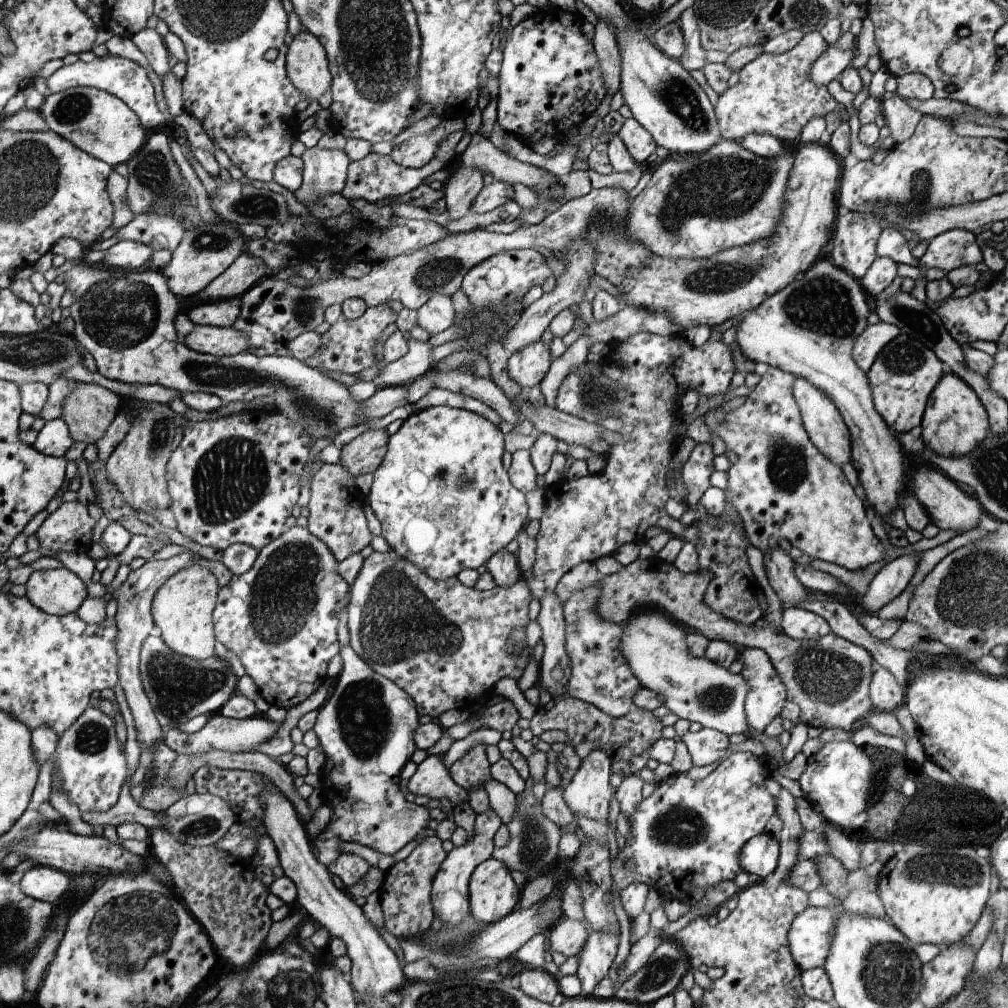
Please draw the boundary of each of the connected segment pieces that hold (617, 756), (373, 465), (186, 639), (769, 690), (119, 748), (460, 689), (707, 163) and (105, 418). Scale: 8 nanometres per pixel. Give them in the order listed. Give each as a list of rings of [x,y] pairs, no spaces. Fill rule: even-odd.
[[[574,697],[562,698],[554,703],[549,710],[537,707],[530,718],[530,730],[540,736],[546,730],[562,730],[570,738],[570,746],[576,750],[581,759],[586,758],[592,750],[604,750],[611,762],[630,760],[632,756],[642,754],[658,739],[662,738],[662,722],[652,714],[652,711],[634,707],[626,716],[612,718],[598,710],[593,704]]]
[[[386,427],[368,429],[346,446],[342,445],[340,466],[344,466],[354,478],[368,472],[373,474],[386,456],[389,438]]]
[[[194,562],[192,566],[178,570],[158,589],[152,601],[153,622],[160,628],[161,638],[176,654],[194,660],[208,660],[214,656],[214,627],[212,610],[218,594],[218,584],[212,572]]]
[[[740,649],[739,660],[742,660],[741,674],[747,681],[748,692],[746,696],[746,715],[752,732],[764,733],[764,730],[782,712],[784,702],[787,699],[787,687],[783,683],[779,673],[776,672],[771,657],[763,649]]]
[[[94,707],[83,715],[62,736],[54,754],[58,776],[64,780],[64,792],[85,812],[107,811],[118,802],[120,790],[128,778],[128,764],[124,746],[118,744],[114,722]]]
[[[392,550],[385,553],[378,553],[374,551],[370,556],[363,560],[358,576],[352,582],[351,595],[348,605],[348,628],[350,633],[351,647],[355,649],[356,654],[363,658],[375,671],[388,677],[391,681],[395,681],[401,689],[405,689],[408,696],[415,700],[418,705],[418,711],[420,713],[428,714],[432,716],[434,720],[437,720],[440,714],[444,714],[447,710],[472,710],[472,706],[478,704],[480,698],[466,698],[466,696],[484,696],[488,692],[494,690],[494,684],[501,678],[514,678],[514,680],[520,680],[522,672],[525,671],[527,665],[527,658],[530,652],[528,652],[528,646],[524,646],[524,652],[512,656],[510,636],[511,632],[519,627],[526,627],[529,623],[528,618],[528,604],[530,604],[530,588],[528,584],[520,578],[512,586],[498,586],[496,585],[494,590],[480,592],[474,587],[468,587],[461,580],[456,577],[451,577],[448,580],[432,580],[427,573],[419,568],[419,565],[412,564],[412,561],[404,560],[399,553]]]
[[[724,138],[704,154],[667,157],[656,168],[644,190],[632,200],[626,234],[664,258],[710,258],[726,248],[770,238],[783,218],[788,178],[794,156],[784,149],[780,156],[764,158],[739,143]]]
[[[79,382],[74,392],[66,396],[61,417],[76,442],[96,444],[117,417],[118,406],[120,398],[113,391],[95,383]]]

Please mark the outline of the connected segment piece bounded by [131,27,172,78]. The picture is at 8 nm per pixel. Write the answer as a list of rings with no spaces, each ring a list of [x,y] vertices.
[[[146,27],[131,39],[138,47],[138,50],[146,56],[150,66],[154,68],[154,72],[160,78],[171,70],[172,60],[170,54],[166,48],[166,44],[164,44],[163,36],[158,34],[156,29]]]

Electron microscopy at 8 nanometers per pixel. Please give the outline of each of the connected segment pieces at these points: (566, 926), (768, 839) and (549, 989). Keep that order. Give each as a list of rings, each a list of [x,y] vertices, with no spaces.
[[[566,916],[550,929],[548,949],[551,952],[562,952],[567,957],[578,957],[590,936],[590,925],[586,921],[574,920]]]
[[[764,832],[746,844],[740,861],[746,873],[765,879],[777,867],[779,850],[779,838]]]
[[[529,968],[519,978],[522,992],[536,1000],[551,1003],[554,996],[559,993],[559,983],[552,971]]]

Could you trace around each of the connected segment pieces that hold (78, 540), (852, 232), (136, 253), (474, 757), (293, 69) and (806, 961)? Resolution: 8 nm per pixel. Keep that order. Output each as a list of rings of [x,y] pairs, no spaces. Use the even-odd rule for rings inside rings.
[[[79,501],[62,502],[62,504],[52,513],[50,513],[40,528],[34,535],[38,539],[40,547],[52,550],[53,552],[76,552],[87,553],[93,543],[92,532],[96,521],[90,517],[88,507],[82,505]]]
[[[847,210],[837,217],[834,249],[829,260],[860,280],[877,257],[876,243],[883,231],[878,216]]]
[[[118,241],[106,251],[106,256],[102,259],[103,264],[108,268],[122,269],[124,272],[142,268],[153,253],[148,246],[132,241]]]
[[[478,744],[448,767],[450,776],[463,793],[472,788],[482,788],[486,780],[492,779],[486,748],[485,744]]]
[[[306,28],[292,38],[287,48],[287,74],[292,84],[303,93],[305,100],[311,103],[318,100],[331,84],[330,60],[320,38]]]
[[[840,904],[834,907],[808,907],[796,916],[788,932],[788,948],[790,948],[792,960],[802,971],[824,966],[834,938],[832,932],[836,932],[836,918],[842,914],[842,911],[843,906]]]

